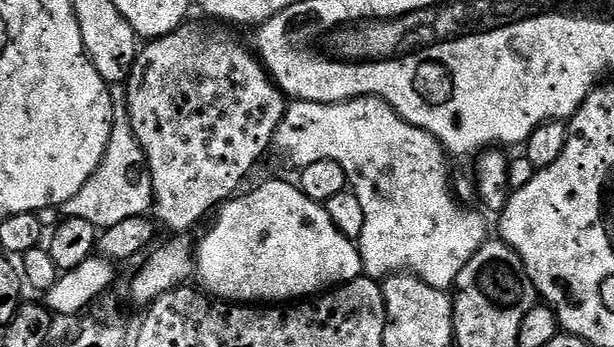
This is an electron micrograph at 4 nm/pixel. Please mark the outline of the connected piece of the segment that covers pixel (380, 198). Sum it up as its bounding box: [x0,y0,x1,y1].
[274,97,489,290]

